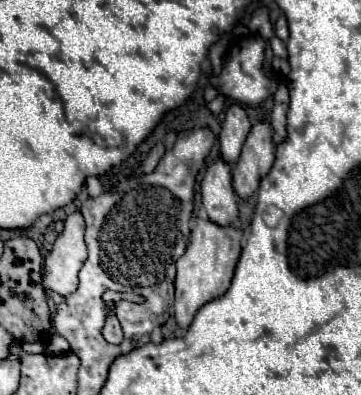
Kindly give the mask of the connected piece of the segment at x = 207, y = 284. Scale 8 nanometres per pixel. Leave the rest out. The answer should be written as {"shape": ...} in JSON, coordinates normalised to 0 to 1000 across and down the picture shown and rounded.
{"shape":[[[546,554],[529,585],[529,610],[512,646],[490,661],[490,701],[485,701],[485,803],[501,828],[524,828],[540,792],[557,772],[584,757],[612,752],[645,706],[651,666],[668,641],[673,580],[645,570],[601,570],[584,554]]]}

